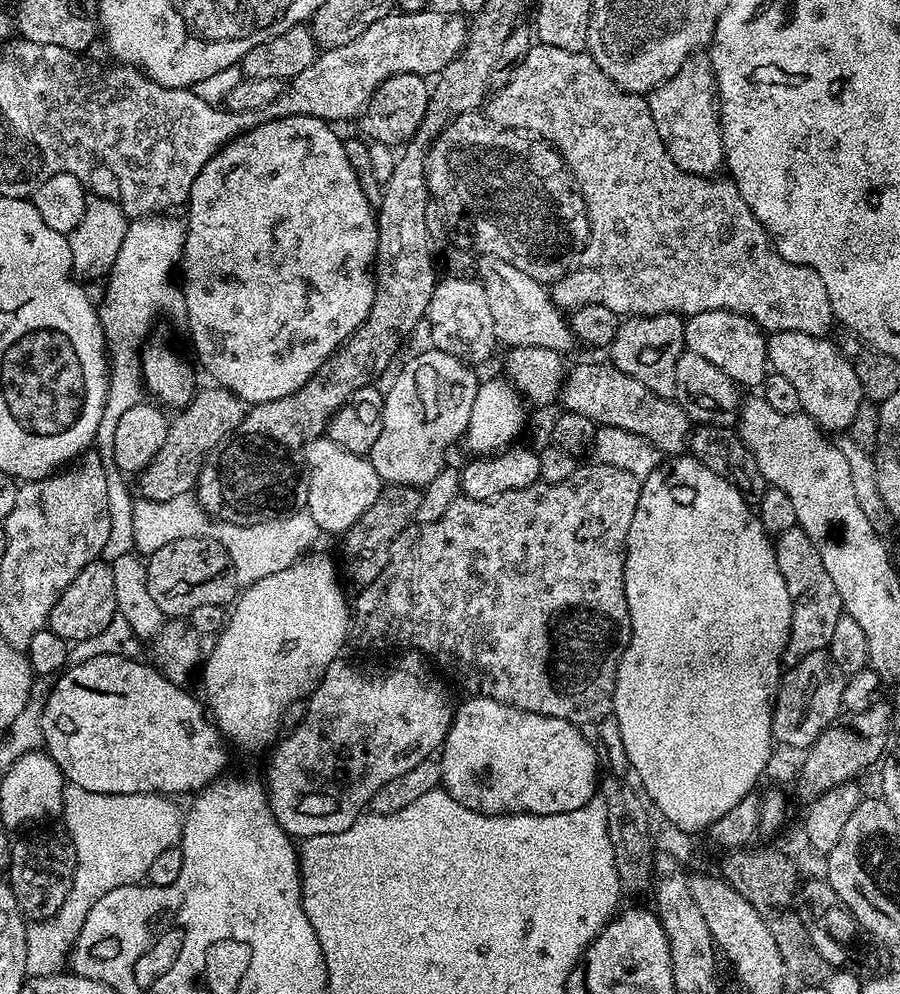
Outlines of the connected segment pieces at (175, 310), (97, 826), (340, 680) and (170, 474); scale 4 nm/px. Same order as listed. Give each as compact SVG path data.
M176 214L133 219L126 230L126 238L122 238L122 250L118 250L118 258L103 285L104 301L99 301L98 311L106 348L110 353L110 371L106 406L94 441L94 451L99 454L101 461L112 459L114 429L118 426L118 418L122 418L130 406L141 403L142 375L136 351L141 351L145 343L144 335L151 330L156 312L169 312L177 318L183 317L184 297L181 289L172 285L172 271L175 268L177 271L184 255L185 227L185 221L181 217L179 220Z
M69 787L64 793L64 808L62 815L62 823L64 822L66 834L72 840L72 845L76 851L76 877L72 883L70 894L66 894L66 902L62 902L62 906L58 910L58 914L54 914L49 920L35 921L31 926L26 927L26 970L28 976L53 976L56 972L65 971L66 965L69 963L72 946L75 944L78 934L84 925L86 914L90 914L90 910L94 906L94 902L98 902L98 898L102 898L102 894L106 894L110 890L118 890L127 884L141 883L147 877L150 870L150 862L154 862L154 858L158 858L158 854L162 850L170 850L177 847L180 843L182 835L182 808L175 804L175 799L169 798L164 794L154 792L139 792L138 794L94 794L87 792L81 788Z
M405 652L408 652L405 656L396 656L385 664L351 664L345 658L338 658L307 697L306 718L271 749L266 779L268 804L289 836L307 838L346 830L359 816L365 815L374 794L386 782L406 774L406 770L414 770L418 762L429 759L443 745L454 715L452 696L444 689L441 677L424 665L426 660L421 653Z
M201 387L192 401L179 409L175 413L176 417L171 417L162 450L158 450L155 458L139 473L139 495L143 499L166 502L170 498L189 495L199 481L208 455L215 452L244 420L244 401L233 396L227 388L211 387Z

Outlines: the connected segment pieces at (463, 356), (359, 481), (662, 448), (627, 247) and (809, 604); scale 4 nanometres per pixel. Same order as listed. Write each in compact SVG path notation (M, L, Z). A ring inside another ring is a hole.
M448 276L437 283L430 298L427 323L432 323L431 347L437 352L445 352L469 366L484 364L498 348L494 332L494 321L489 304L479 279L462 276Z
M327 435L318 436L304 448L304 462L308 478L308 503L306 511L314 518L321 533L348 531L378 498L382 481L378 470L374 470L367 455L342 450L338 442L328 439Z
M612 363L580 364L577 368L569 367L564 377L562 389L563 407L570 412L586 414L597 426L614 426L618 430L630 430L632 434L642 434L662 454L680 454L685 451L690 435L690 421L688 415L680 409L675 400L658 398L638 378L630 378L630 374L622 374Z
M539 42L533 43L526 58L515 65L512 70L510 82L506 86L495 89L494 95L487 101L486 115L492 123L500 128L523 130L533 137L547 140L567 164L569 173L578 189L580 197L584 200L586 214L588 215L588 245L580 253L578 263L571 272L567 272L560 280L551 285L550 293L553 303L560 310L579 308L581 304L601 304L606 310L614 310L622 318L630 316L657 316L667 312L677 313L685 318L694 314L702 314L706 310L730 310L743 316L749 316L765 333L773 332L801 332L811 336L829 335L834 317L830 298L826 294L826 286L822 278L814 270L810 270L801 264L786 262L776 253L772 247L772 239L768 232L754 218L754 210L746 206L746 198L738 190L738 186L731 178L709 178L707 176L695 176L686 170L679 168L670 158L662 138L658 134L658 126L654 126L654 118L650 114L650 106L643 95L634 92L624 92L604 71L594 62L594 58L587 51L571 52L570 50L558 50L558 46L550 46Z
M799 526L786 530L786 534L775 537L774 543L778 570L782 570L782 579L786 582L786 590L790 593L792 603L792 629L788 635L788 644L784 647L783 659L785 665L791 666L814 651L827 649L830 638L834 638L834 625L837 624L840 616L845 615L845 610L842 606L842 598L838 598L838 589L834 587L834 581L830 579L830 573L822 563L822 554L818 554L818 546L810 542L810 538Z

